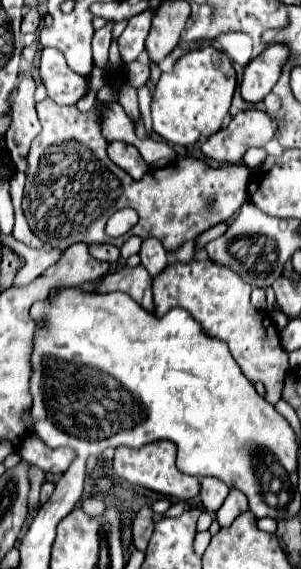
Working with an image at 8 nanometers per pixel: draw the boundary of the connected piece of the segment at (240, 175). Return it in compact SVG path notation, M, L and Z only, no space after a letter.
M46 98L36 104L38 118L42 124L42 132L32 142L28 152L28 168L26 168L26 188L22 210L30 224L30 230L48 246L66 250L76 242L86 244L112 244L122 246L122 238L108 238L104 232L106 220L120 208L134 208L140 214L140 222L134 226L132 236L140 238L160 238L168 252L178 250L184 242L196 240L202 232L216 226L218 222L230 220L244 200L248 198L248 170L244 164L236 166L208 166L196 158L180 158L180 162L172 162L164 168L152 168L144 174L142 180L134 180L122 168L118 168L106 154L106 138L102 138L100 130L100 114L96 108L90 112L78 112L76 106L60 106L52 98Z

